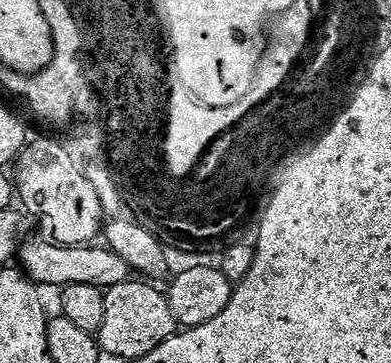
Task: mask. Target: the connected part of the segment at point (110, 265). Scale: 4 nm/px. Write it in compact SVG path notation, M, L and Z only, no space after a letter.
M52 241L49 242L29 242L26 246L24 243L19 250L19 262L21 260L20 265L23 267L24 273L42 287L45 285L64 288L71 284L91 284L108 288L120 282L130 281L131 271L128 264L119 256L115 256L115 252L111 249L102 248L100 250L100 245L97 244L79 247L62 246L54 244Z

